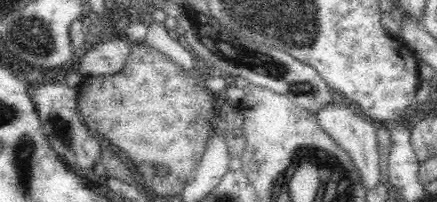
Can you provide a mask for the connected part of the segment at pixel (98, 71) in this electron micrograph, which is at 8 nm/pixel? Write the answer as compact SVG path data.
M120 36L108 41L92 41L80 60L80 72L84 76L111 75L120 72L126 66L126 60L134 44Z

